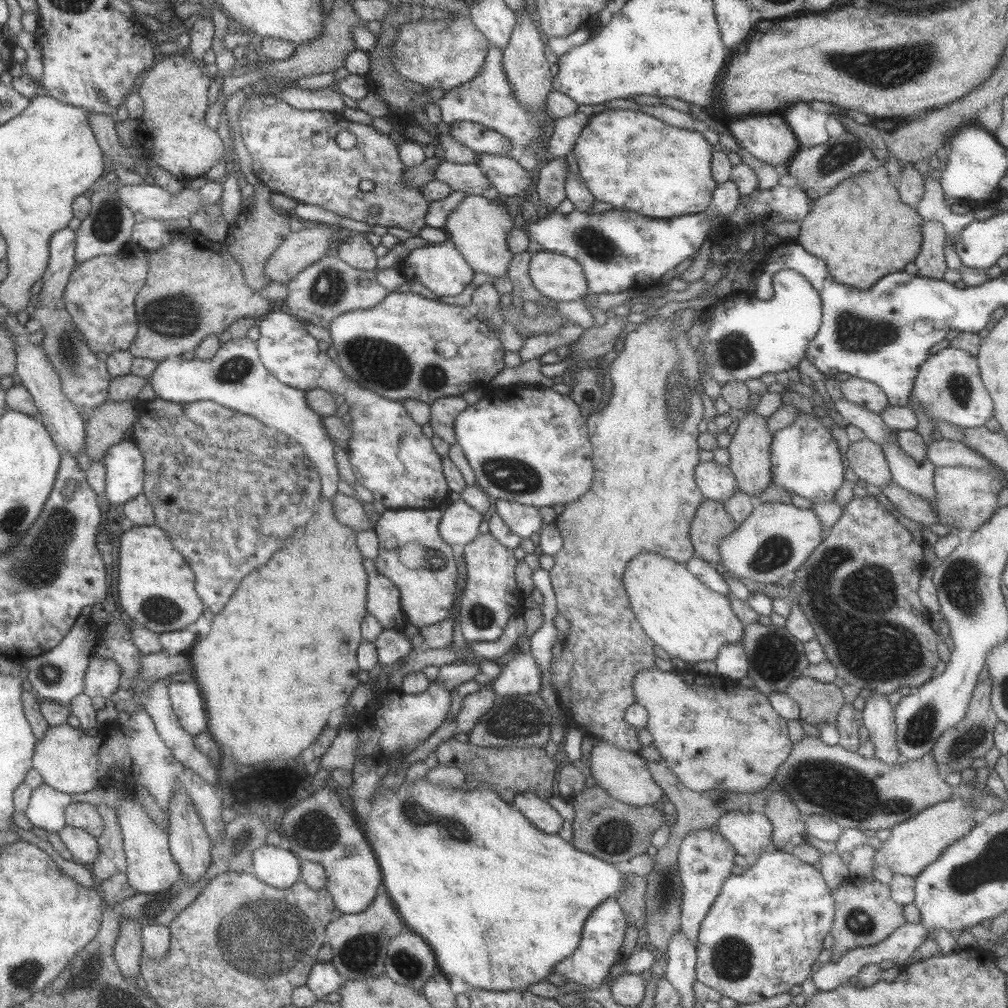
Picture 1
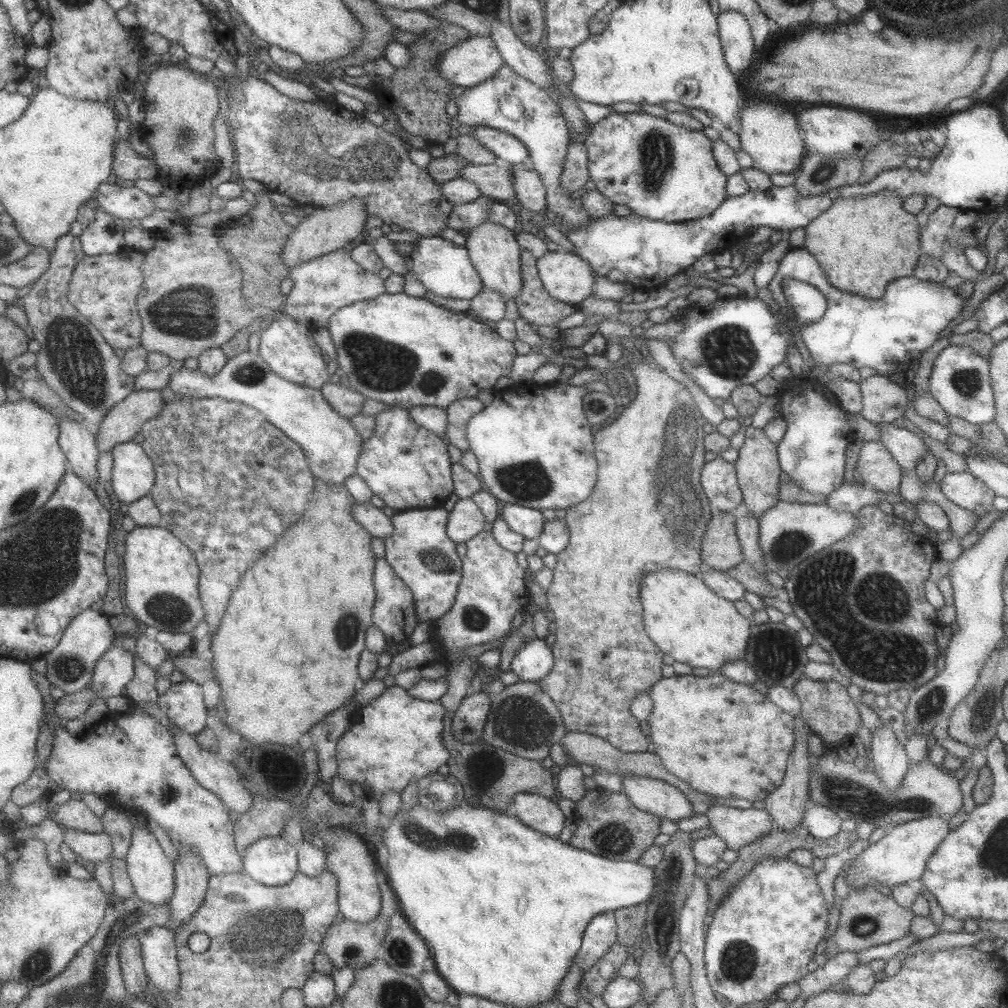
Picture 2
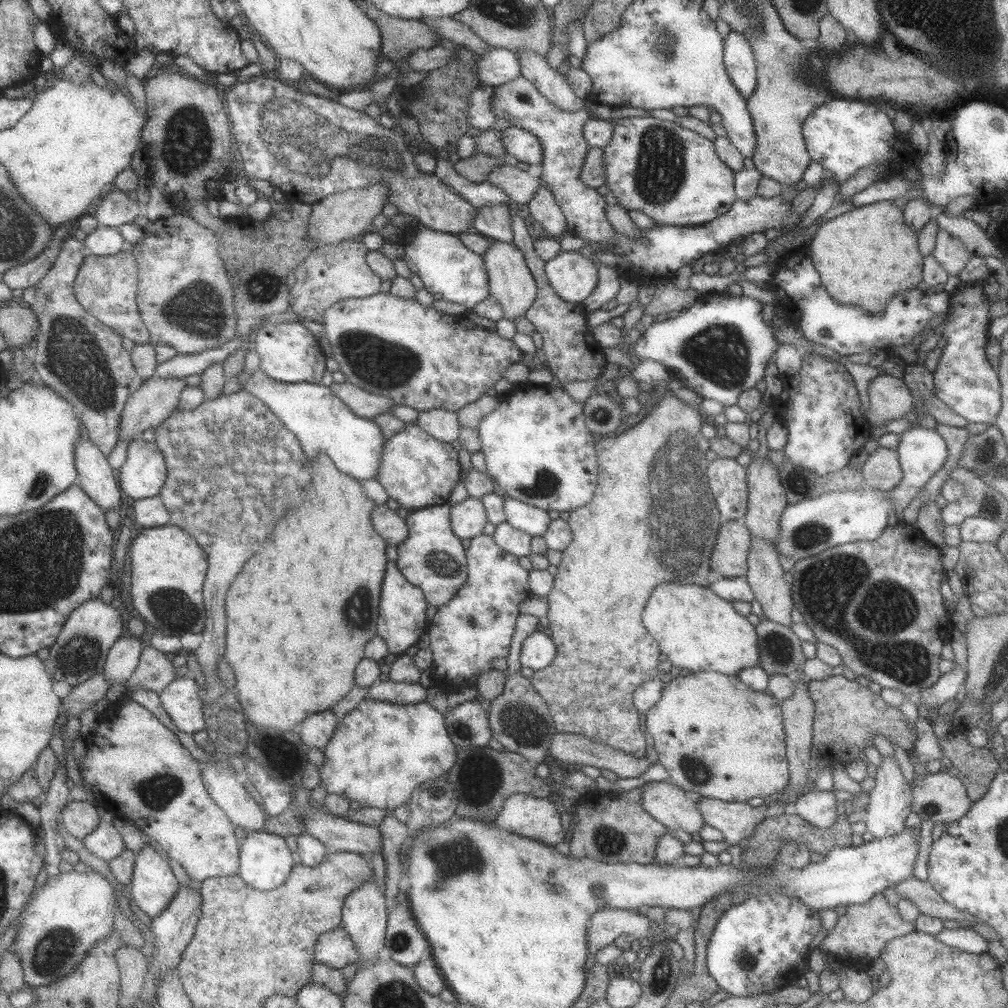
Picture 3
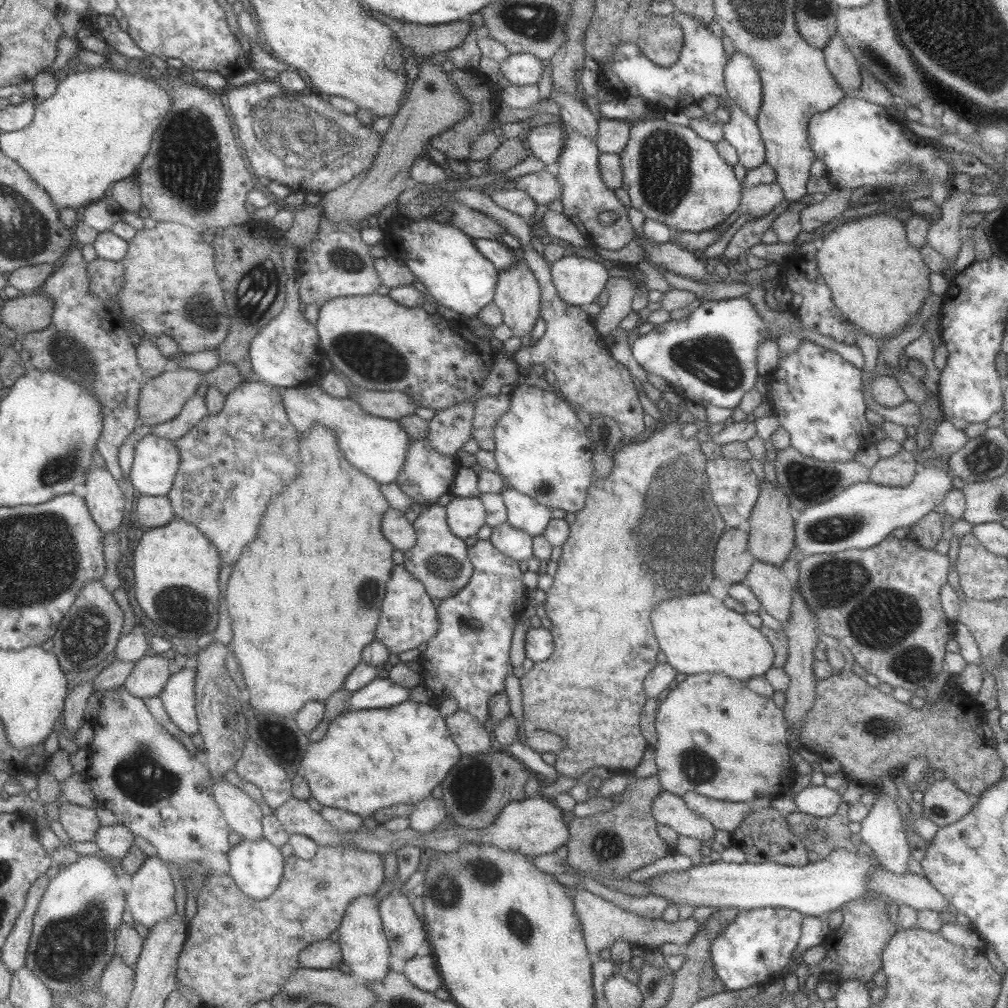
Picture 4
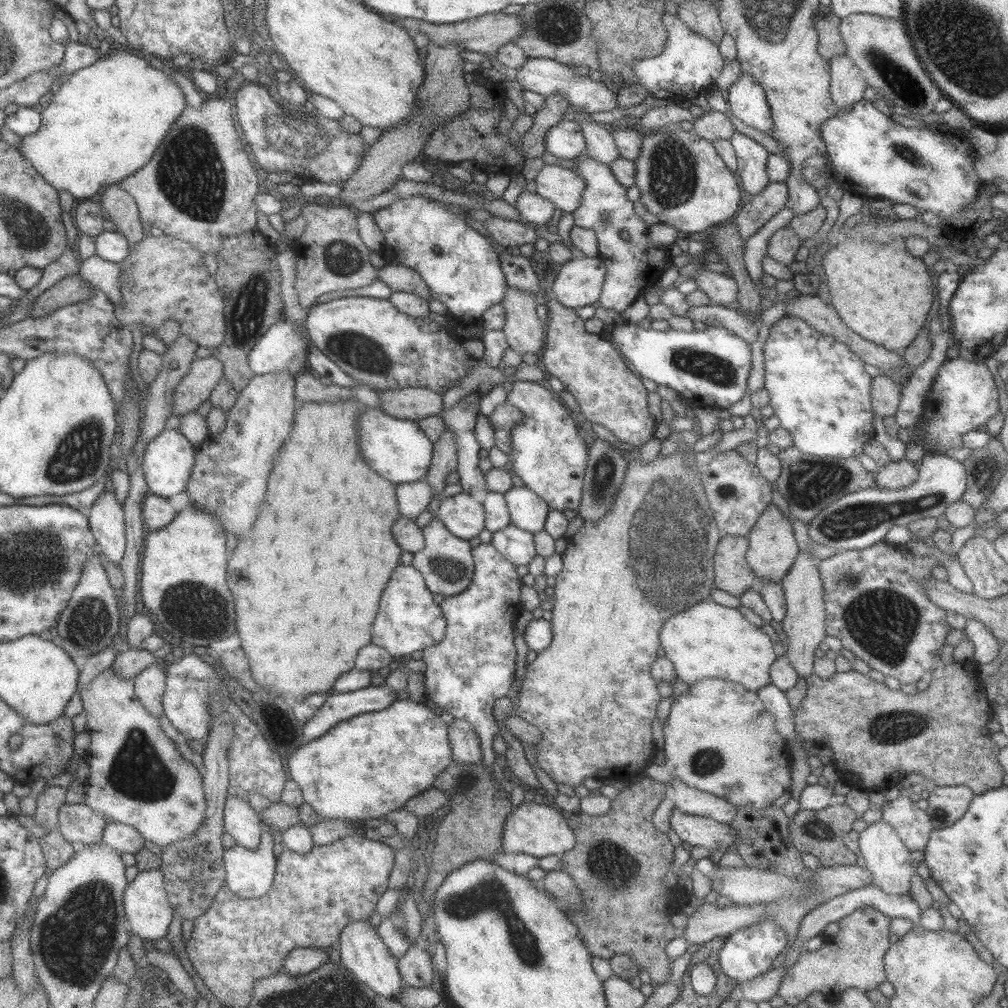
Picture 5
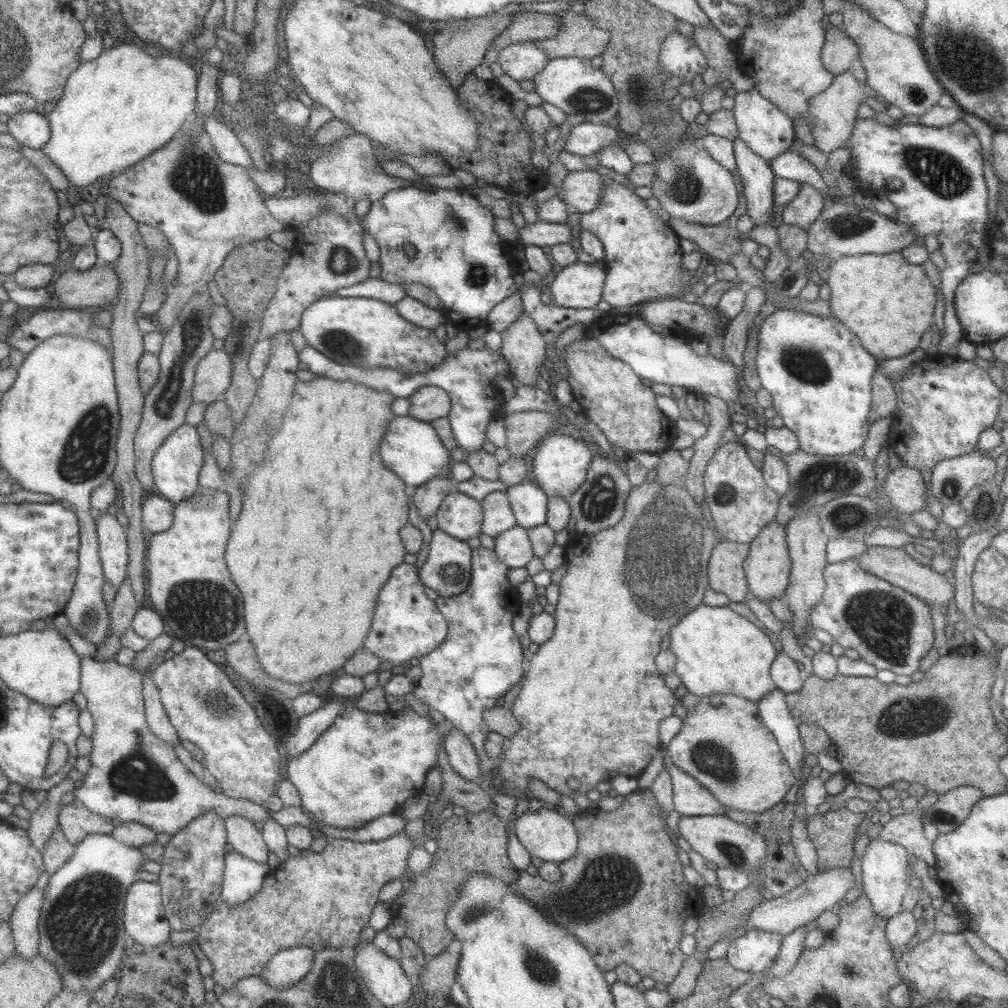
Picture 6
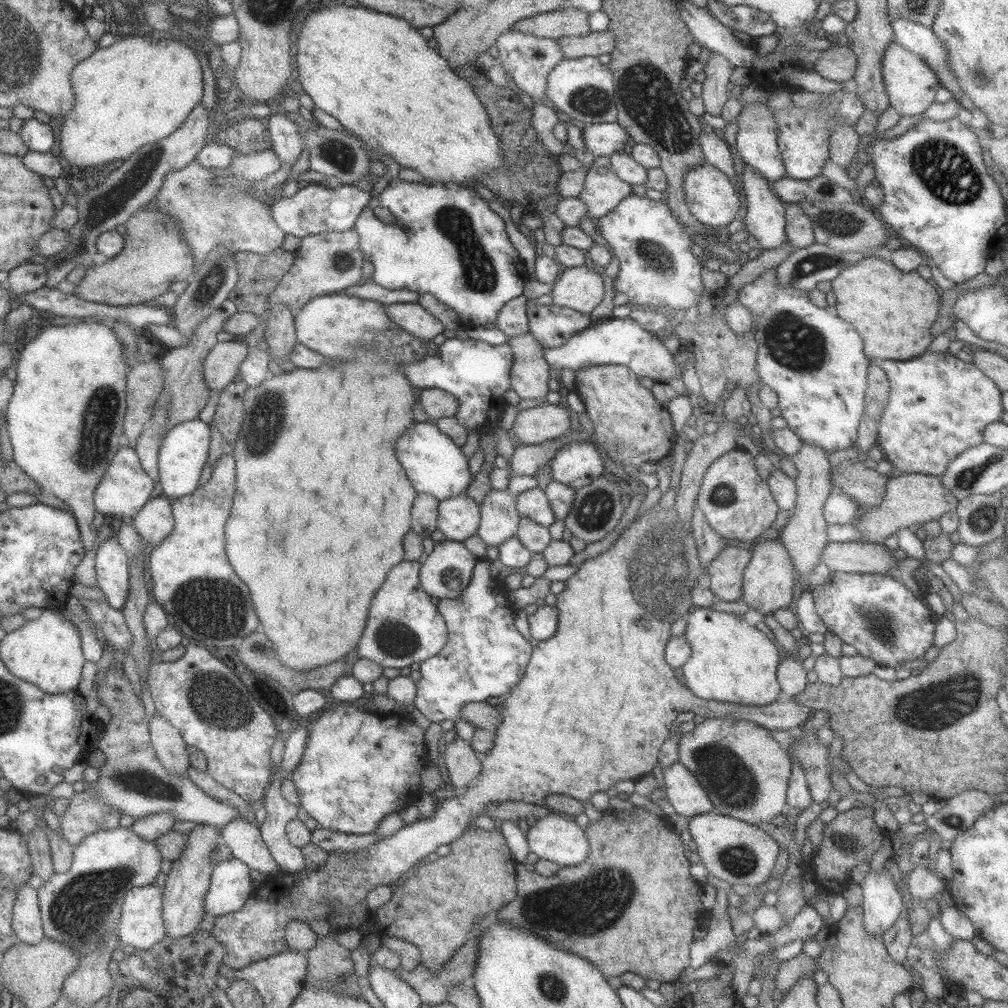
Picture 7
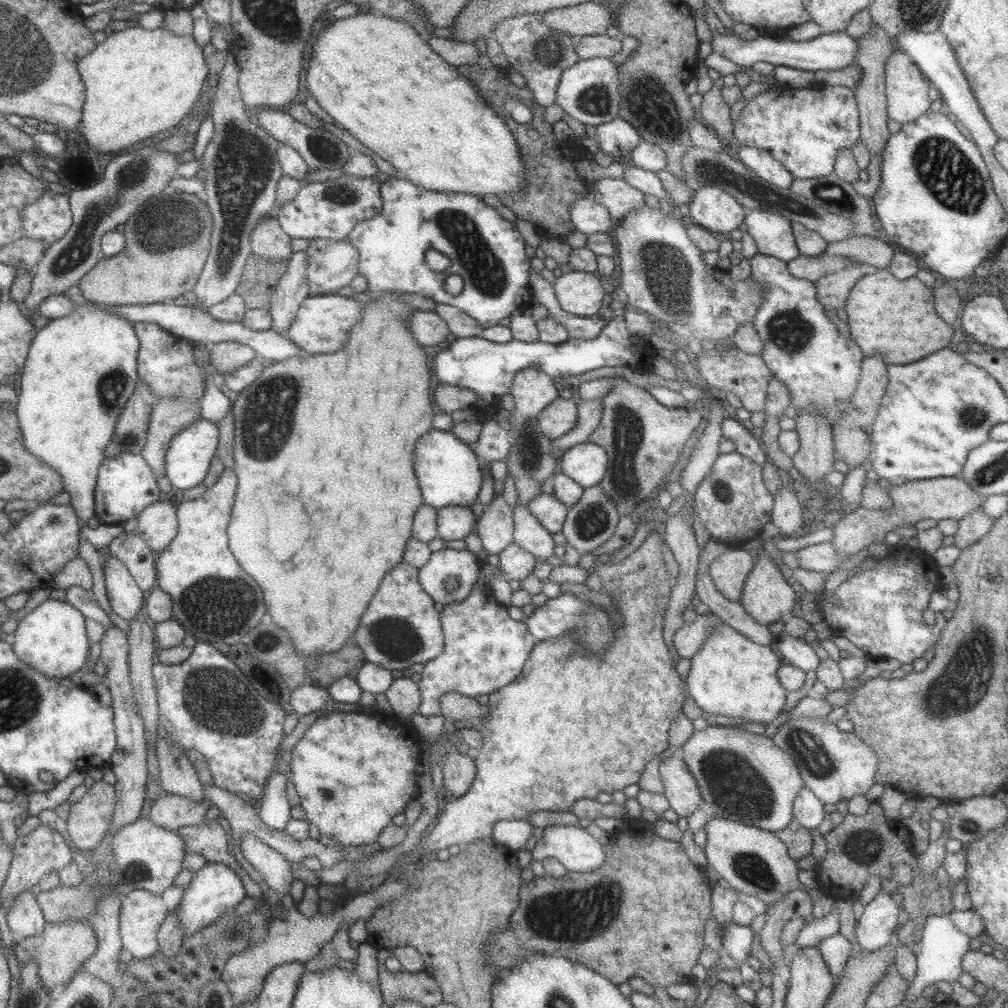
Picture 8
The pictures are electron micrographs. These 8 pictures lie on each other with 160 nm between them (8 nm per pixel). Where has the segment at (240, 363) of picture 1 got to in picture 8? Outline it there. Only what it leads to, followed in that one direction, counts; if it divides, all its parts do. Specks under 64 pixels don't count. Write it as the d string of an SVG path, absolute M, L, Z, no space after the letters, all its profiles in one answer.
M432 428L414 444L413 465L423 494L423 502L433 507L462 505L471 508L482 488L482 470L471 445L450 431Z

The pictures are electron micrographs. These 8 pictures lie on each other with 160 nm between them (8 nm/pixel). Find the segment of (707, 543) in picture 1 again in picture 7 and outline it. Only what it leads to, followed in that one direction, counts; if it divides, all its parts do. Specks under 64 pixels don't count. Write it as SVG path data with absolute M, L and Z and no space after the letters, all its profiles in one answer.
M736 543L724 547L709 564L710 590L718 600L742 600L743 572L752 558L752 549L741 548Z

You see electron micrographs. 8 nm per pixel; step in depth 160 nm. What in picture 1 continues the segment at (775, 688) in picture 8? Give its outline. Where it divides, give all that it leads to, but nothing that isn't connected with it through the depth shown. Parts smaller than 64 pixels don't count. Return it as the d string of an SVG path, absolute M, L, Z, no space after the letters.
M657 552L638 553L628 562L623 580L638 623L671 658L681 659L689 665L715 661L721 646L743 641L745 625L732 611L731 600L710 590L688 570L687 563Z

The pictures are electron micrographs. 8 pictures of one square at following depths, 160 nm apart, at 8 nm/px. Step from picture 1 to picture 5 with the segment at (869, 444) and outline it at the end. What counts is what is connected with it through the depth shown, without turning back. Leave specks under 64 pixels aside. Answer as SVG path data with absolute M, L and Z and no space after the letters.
M904 457L882 465L875 473L875 484L890 490L901 489L914 484L919 477L919 470L913 462Z

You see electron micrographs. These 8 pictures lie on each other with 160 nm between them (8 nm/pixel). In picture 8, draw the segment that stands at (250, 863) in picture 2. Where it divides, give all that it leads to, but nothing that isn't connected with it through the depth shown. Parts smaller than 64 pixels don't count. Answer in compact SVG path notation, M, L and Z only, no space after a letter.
M208 862L184 890L181 903L178 905L180 924L185 937L212 925L217 919L237 907L246 896L242 880L230 866Z

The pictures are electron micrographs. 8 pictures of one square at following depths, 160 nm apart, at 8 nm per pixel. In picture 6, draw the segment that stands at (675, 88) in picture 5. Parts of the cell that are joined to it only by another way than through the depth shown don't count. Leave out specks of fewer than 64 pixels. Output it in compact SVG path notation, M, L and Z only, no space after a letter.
M680 31L671 32L662 41L659 67L671 76L684 78L684 82L691 82L695 76L703 74L709 68L702 49Z

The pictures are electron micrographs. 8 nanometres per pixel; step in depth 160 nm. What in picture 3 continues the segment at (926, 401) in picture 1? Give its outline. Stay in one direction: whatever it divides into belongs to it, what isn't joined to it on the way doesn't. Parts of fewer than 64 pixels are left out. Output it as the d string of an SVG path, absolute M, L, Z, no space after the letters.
M989 278L985 280L974 280L973 282L961 282L957 291L951 293L950 323L946 325L943 336L947 338L947 344L942 349L942 356L936 370L933 372L933 384L935 396L944 404L947 404L956 414L963 416L969 422L980 422L980 424L994 425L996 417L1001 411L1001 382L999 374L994 368L985 351L985 340L990 337L988 327L991 319L988 319L988 309L990 302L986 301L984 294L984 282L987 284Z

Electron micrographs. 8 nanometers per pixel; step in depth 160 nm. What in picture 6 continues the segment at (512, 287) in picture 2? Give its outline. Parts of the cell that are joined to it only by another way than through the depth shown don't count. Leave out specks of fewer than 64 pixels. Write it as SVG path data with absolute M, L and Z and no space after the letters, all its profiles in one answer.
M526 312L501 332L501 353L516 375L525 385L536 385L539 370L546 357L547 342L537 322Z

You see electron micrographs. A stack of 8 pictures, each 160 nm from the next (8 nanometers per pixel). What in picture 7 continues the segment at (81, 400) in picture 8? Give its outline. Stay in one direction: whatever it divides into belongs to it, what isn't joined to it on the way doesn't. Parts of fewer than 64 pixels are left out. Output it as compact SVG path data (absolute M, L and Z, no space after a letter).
M87 319L85 323L71 323L61 328L43 327L34 331L26 342L26 346L17 364L17 377L14 381L13 396L7 406L7 428L9 438L13 446L13 461L35 482L41 486L45 493L52 494L63 500L72 508L71 513L77 520L80 529L80 538L85 552L90 552L94 541L98 536L98 529L94 527L92 520L96 514L94 493L100 479L105 475L112 459L116 456L118 449L122 445L125 416L127 413L127 360L122 344L119 343L116 333L111 329L109 322L94 323Z

